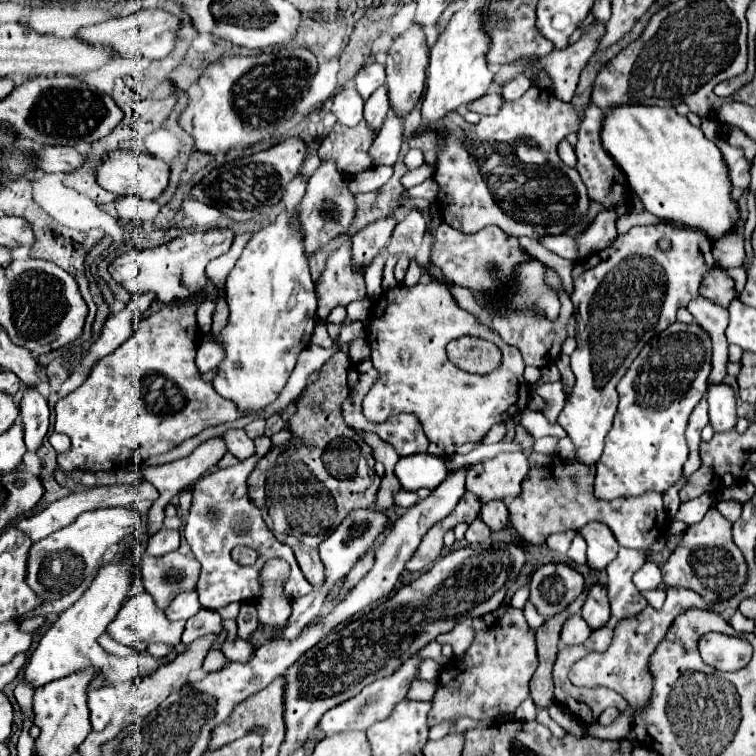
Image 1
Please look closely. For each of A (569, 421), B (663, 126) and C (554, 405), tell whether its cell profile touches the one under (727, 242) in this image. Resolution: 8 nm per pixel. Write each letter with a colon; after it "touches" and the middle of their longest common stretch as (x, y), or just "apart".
A: touches (713, 255)
B: touches (724, 235)
C: apart

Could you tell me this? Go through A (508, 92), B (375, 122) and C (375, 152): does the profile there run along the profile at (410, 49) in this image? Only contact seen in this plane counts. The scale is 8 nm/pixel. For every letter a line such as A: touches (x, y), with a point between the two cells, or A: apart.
A: apart
B: touches (387, 97)
C: touches (395, 115)

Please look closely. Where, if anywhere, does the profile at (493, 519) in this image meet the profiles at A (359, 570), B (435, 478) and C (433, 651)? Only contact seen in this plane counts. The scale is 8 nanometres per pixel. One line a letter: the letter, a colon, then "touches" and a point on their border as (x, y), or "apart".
A: apart
B: apart
C: apart

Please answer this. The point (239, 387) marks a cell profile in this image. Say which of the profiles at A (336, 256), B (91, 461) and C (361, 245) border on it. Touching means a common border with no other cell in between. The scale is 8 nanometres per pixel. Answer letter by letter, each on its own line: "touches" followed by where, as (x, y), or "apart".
A: touches (315, 298)
B: touches (231, 399)
C: apart

